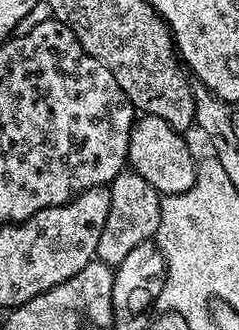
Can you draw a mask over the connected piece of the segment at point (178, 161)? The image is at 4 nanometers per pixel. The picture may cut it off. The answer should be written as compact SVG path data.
M140 115L132 122L128 165L131 172L142 175L150 187L169 197L182 191L190 191L196 178L197 158L192 158L192 149L184 142L185 134L166 123L165 119Z

